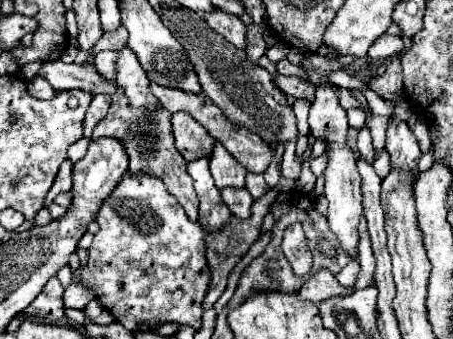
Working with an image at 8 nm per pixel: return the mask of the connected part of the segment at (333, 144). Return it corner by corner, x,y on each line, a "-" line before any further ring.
318,85
318,99
310,105
310,135
316,139
326,141
326,151
328,151
328,165
324,171
326,177
326,199
328,199
328,223
330,229
338,235
340,245
344,247
346,253
350,253
352,259
358,259
358,223
362,217
362,193
360,193
360,175
356,169
356,155
346,143
346,133
348,133
348,119
346,111
338,103
336,91
332,85

